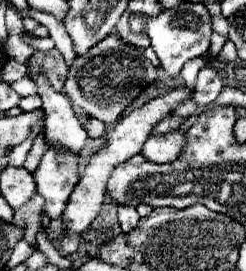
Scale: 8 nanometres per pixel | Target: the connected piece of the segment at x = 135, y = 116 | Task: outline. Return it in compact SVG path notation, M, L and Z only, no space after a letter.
M182 85L182 87L176 87L174 91L166 93L164 97L156 97L156 99L148 101L146 105L142 105L140 109L134 109L132 113L128 113L126 117L122 117L122 119L118 121L118 125L108 133L108 143L106 143L106 147L104 147L102 151L98 151L98 153L90 159L88 167L84 169L84 175L80 177L78 185L74 187L74 193L70 195L68 207L66 207L64 213L62 213L62 219L64 219L64 223L66 223L66 235L64 235L64 239L62 239L60 249L66 251L66 255L70 255L70 253L74 253L74 251L78 249L78 235L80 235L80 233L94 221L94 217L98 215L98 211L100 211L100 207L102 207L102 203L104 203L106 181L108 181L112 169L114 169L118 163L122 163L122 161L130 159L132 155L140 153L144 141L150 137L150 129L152 129L158 121L162 121L162 119L164 119L180 101L184 101L186 97L192 97L192 93L190 93L184 85Z

